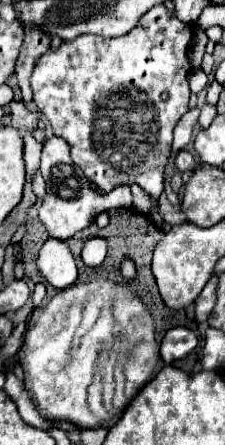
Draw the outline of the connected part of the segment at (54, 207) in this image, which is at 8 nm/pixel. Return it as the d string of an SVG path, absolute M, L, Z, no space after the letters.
M57 136L47 138L43 144L41 174L47 182L47 194L45 194L45 202L39 206L39 218L47 228L49 236L57 240L69 240L75 236L75 232L87 228L91 224L93 210L103 212L109 208L129 208L133 204L133 194L129 186L117 186L109 194L99 194L97 190L93 190L85 180L85 174L73 164L67 142Z

